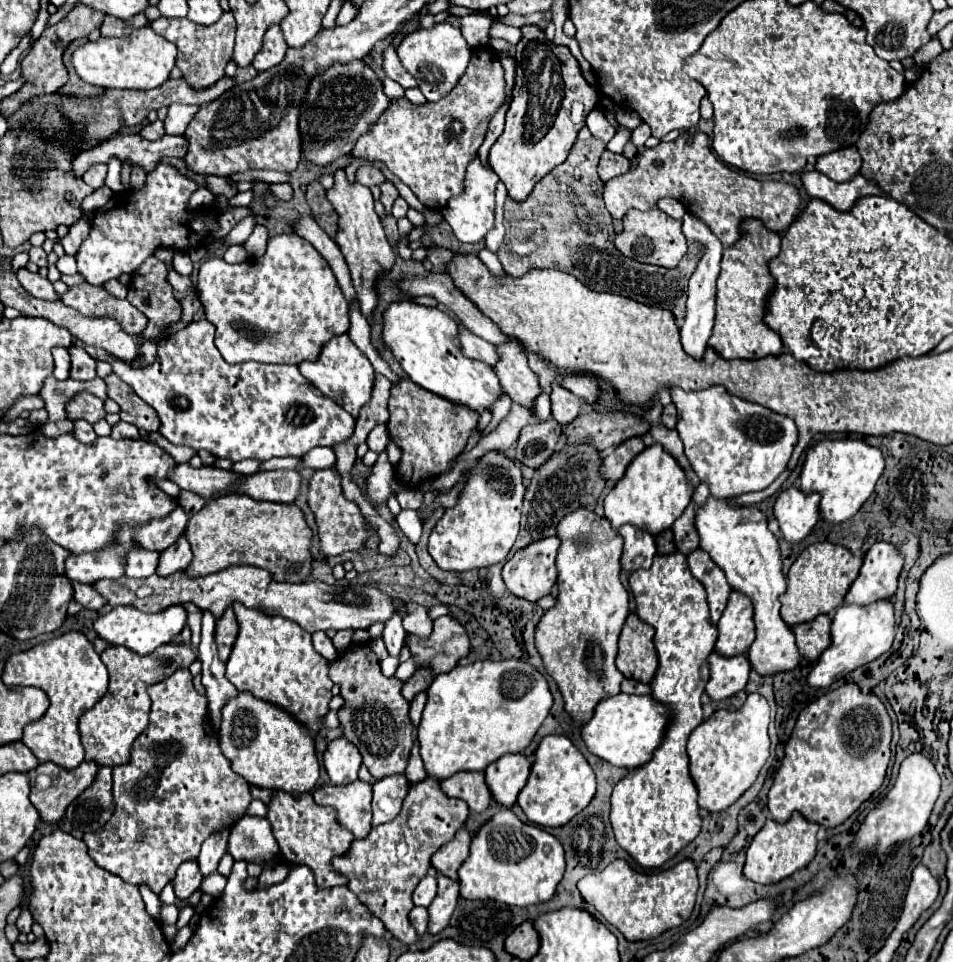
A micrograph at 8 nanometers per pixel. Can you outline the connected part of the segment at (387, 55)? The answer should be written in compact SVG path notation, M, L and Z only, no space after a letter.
M393 39L387 43L387 49L383 51L383 71L385 71L387 77L391 77L393 81L397 81L397 83L403 85L405 89L415 87L415 79L399 65L397 47L393 45Z

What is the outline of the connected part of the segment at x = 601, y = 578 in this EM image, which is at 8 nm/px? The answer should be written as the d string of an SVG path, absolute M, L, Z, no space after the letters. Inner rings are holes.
M577 509L567 513L557 525L557 537L561 539L561 547L557 553L559 595L557 595L557 603L543 613L543 617L535 627L535 647L543 659L547 673L555 679L565 699L565 711L575 721L585 723L591 719L597 701L601 701L609 693L619 693L619 685L623 681L623 675L615 665L619 633L629 613L627 589L619 581L623 537L619 537L619 533L611 529L605 517L599 517L589 509Z

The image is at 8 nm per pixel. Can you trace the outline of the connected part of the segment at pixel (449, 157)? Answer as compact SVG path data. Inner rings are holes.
M489 45L477 47L473 49L467 71L457 81L455 89L451 89L451 93L447 93L443 99L435 103L423 103L423 105L413 105L407 97L391 99L391 105L379 115L375 123L371 123L369 131L359 137L351 153L353 157L383 161L389 167L389 171L395 177L399 177L427 209L443 209L451 197L457 197L465 191L467 165L475 159L475 153L479 151L485 133L489 129L489 121L495 115L495 111L505 103L505 99L507 99L505 71L497 53Z

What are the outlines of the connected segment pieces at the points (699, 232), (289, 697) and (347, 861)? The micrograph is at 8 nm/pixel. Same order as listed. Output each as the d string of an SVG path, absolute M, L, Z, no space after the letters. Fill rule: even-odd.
M687 211L685 217L683 217L683 235L695 243L701 245L703 249L703 257L699 259L697 263L697 269L695 273L691 275L689 279L689 297L687 297L687 317L685 317L685 323L681 327L681 343L685 347L685 351L693 357L703 357L703 351L707 347L707 341L709 341L709 335L711 335L711 329L713 329L713 317L715 317L715 285L717 285L717 277L721 273L721 251L723 251L723 245L721 241L717 239L717 235L711 231L711 227L701 219L697 217L695 213Z
M231 605L231 607L233 607L233 611L235 611L237 623L239 623L239 635L237 635L237 641L235 641L233 649L231 649L231 657L229 657L229 661L227 661L227 679L237 687L237 691L249 691L249 693L253 693L253 695L259 697L259 699L265 699L265 701L269 701L269 703L275 703L275 705L283 707L285 711L289 711L291 715L295 715L297 721L301 721L301 723L307 725L309 729L317 731L317 729L319 729L319 717L323 717L323 715L329 711L327 705L329 705L329 701L331 701L331 697L333 697L333 695L331 695L333 681L331 681L329 675L327 675L327 661L313 649L311 635L309 635L307 631L299 629L299 625L295 625L293 621L287 621L287 619L283 619L283 617L269 617L269 615L265 615L263 611L259 611L259 609L249 609L249 607L245 607L245 605Z
M427 777L409 789L401 813L391 823L373 827L365 839L355 839L343 857L333 857L335 871L347 877L347 887L375 917L385 923L389 933L405 945L417 943L417 933L407 917L415 907L411 899L413 889L431 869L433 853L451 841L455 831L465 825L467 815L469 807L465 801L447 797L441 791L439 781ZM401 835L405 839L405 849L401 849Z

